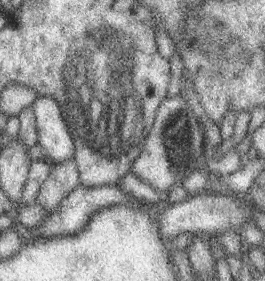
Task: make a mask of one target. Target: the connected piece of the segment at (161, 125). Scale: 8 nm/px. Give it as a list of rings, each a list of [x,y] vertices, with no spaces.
[[[176,93],[161,99],[156,118],[146,132],[143,147],[131,164],[131,173],[145,182],[152,190],[167,191],[172,185],[185,185],[196,159],[204,146],[203,127],[192,110]]]

